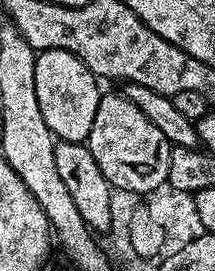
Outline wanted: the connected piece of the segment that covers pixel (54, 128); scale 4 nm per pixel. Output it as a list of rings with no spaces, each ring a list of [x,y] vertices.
[[[44,49],[35,59],[35,82],[37,104],[41,107],[41,116],[45,118],[51,136],[61,141],[86,142],[101,96],[100,82],[95,74],[85,67],[76,53]]]

